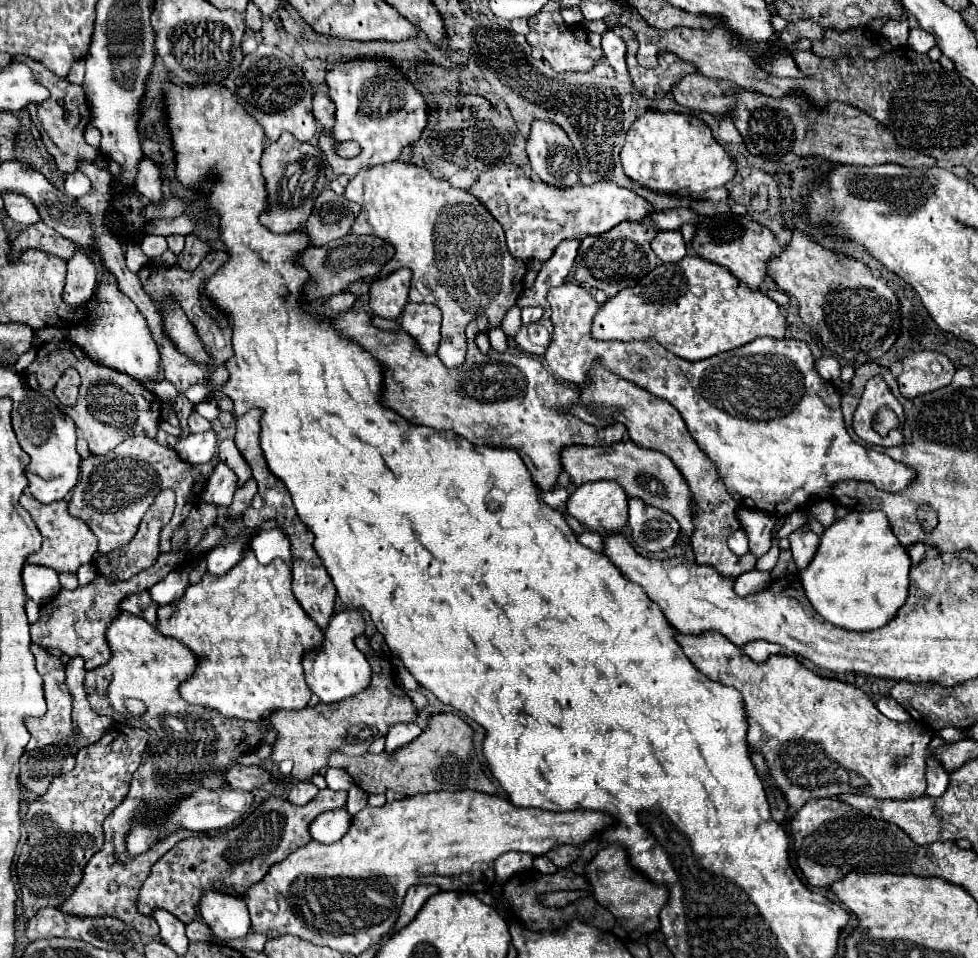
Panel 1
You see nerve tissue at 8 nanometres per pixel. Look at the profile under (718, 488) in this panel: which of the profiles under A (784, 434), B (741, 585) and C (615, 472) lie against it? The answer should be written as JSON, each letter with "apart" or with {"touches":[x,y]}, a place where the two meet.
{"A":{"touches":[679,414]},"B":{"touches":[744,572]},"C":{"touches":[678,471]}}

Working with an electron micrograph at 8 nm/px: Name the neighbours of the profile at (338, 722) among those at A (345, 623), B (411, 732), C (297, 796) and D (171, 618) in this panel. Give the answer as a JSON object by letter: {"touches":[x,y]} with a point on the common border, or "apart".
{"A":{"touches":[370,674]},"B":{"touches":[397,723]},"C":{"touches":[301,781]},"D":{"touches":[287,709]}}

